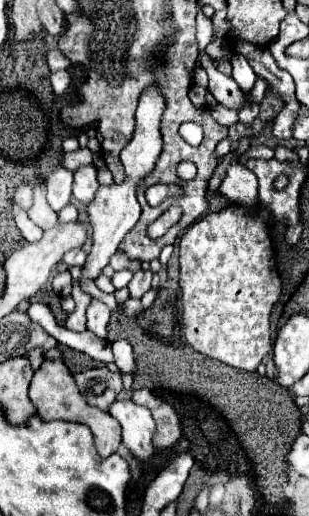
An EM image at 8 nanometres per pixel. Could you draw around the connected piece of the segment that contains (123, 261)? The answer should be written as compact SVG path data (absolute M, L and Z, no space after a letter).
M118 253L116 257L112 257L110 265L112 265L116 271L120 271L120 269L124 269L124 267L128 267L128 269L132 269L132 271L138 271L138 269L140 269L140 263L138 263L138 261L134 261L134 263L128 261L124 253Z

